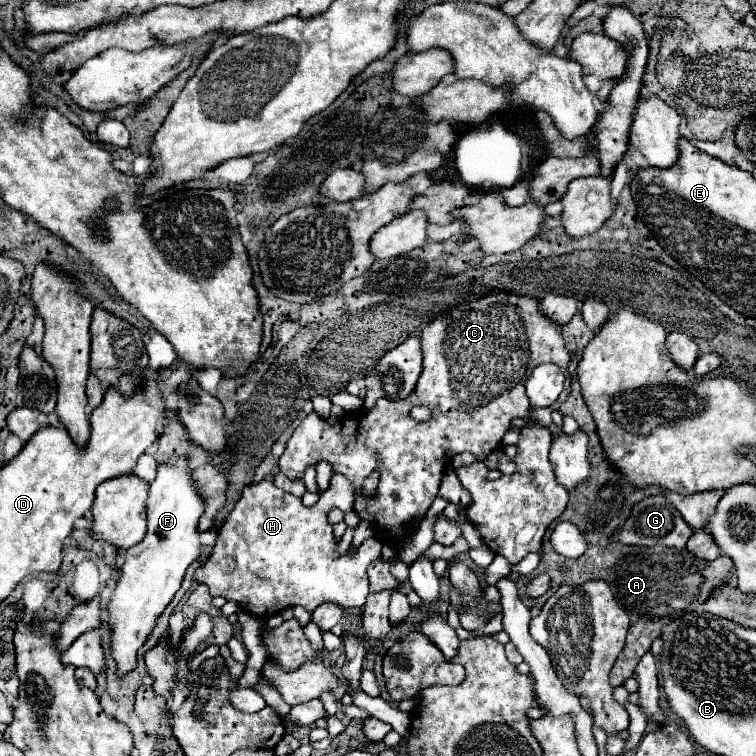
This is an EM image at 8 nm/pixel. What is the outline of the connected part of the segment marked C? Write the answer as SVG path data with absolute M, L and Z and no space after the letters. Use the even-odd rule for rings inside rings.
M489 292L481 298L469 300L441 314L427 328L423 328L421 348L423 348L423 372L415 390L405 400L379 398L371 412L359 412L357 425L356 420L351 416L343 416L335 426L329 426L323 418L311 412L295 428L283 456L279 458L279 472L283 472L289 478L301 478L309 464L315 464L317 460L327 460L333 466L333 472L341 472L353 482L357 492L363 492L361 484L379 466L381 478L379 478L377 494L373 498L365 498L363 494L357 494L355 512L361 518L369 520L377 528L379 536L393 536L397 540L401 540L407 534L407 524L413 518L425 516L433 498L439 492L443 470L449 466L453 456L457 456L463 450L469 450L477 460L485 460L493 450L499 448L503 434L509 430L513 418L533 418L545 428L549 428L551 412L559 410L559 406L569 396L569 382L565 382L561 396L549 408L533 408L527 400L527 394L525 394L527 370L543 362L553 362L567 374L567 364L569 364L567 342L561 336L559 326L541 312L539 300L529 296ZM417 404L425 404L433 410L431 420L417 422L409 416L409 410Z

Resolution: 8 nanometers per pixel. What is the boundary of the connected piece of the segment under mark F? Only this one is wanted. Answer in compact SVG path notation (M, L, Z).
M177 456L171 462L159 464L147 500L147 534L143 542L127 550L127 560L121 566L121 578L109 602L109 626L113 630L111 654L117 660L119 676L135 670L137 650L151 634L157 616L179 590L187 566L201 554L197 524L205 512L205 500L191 474L193 468L187 456Z

